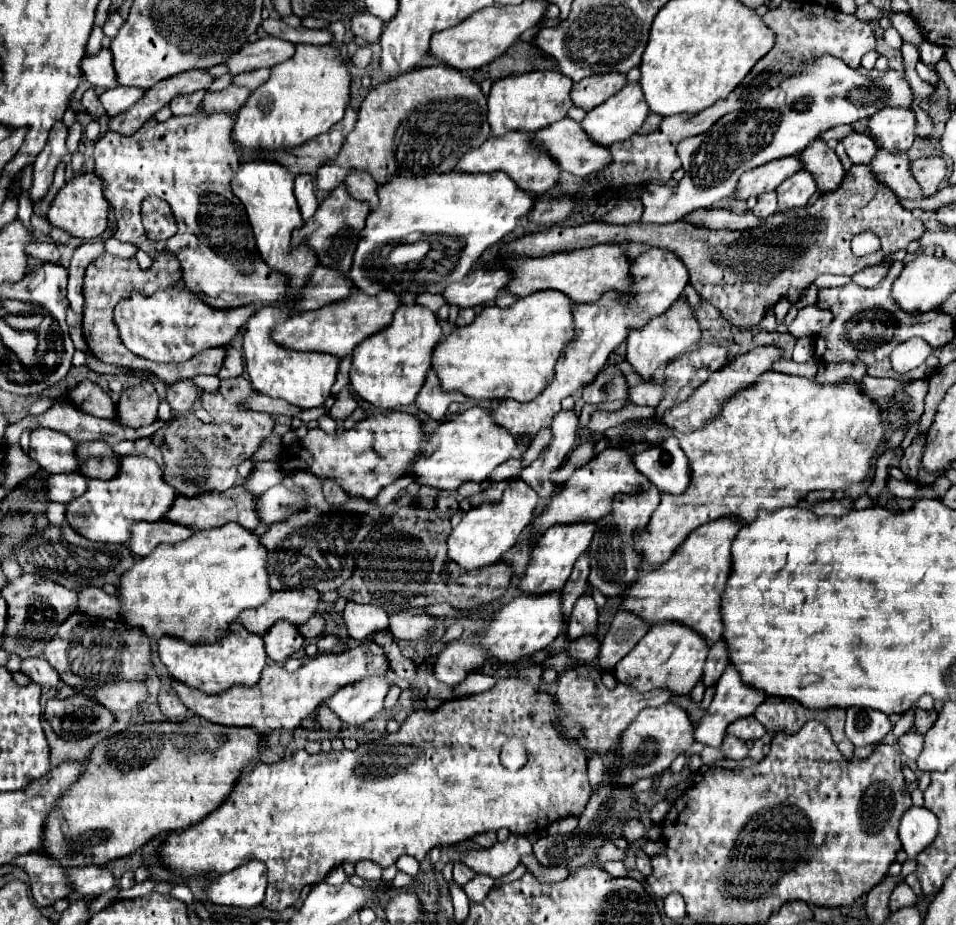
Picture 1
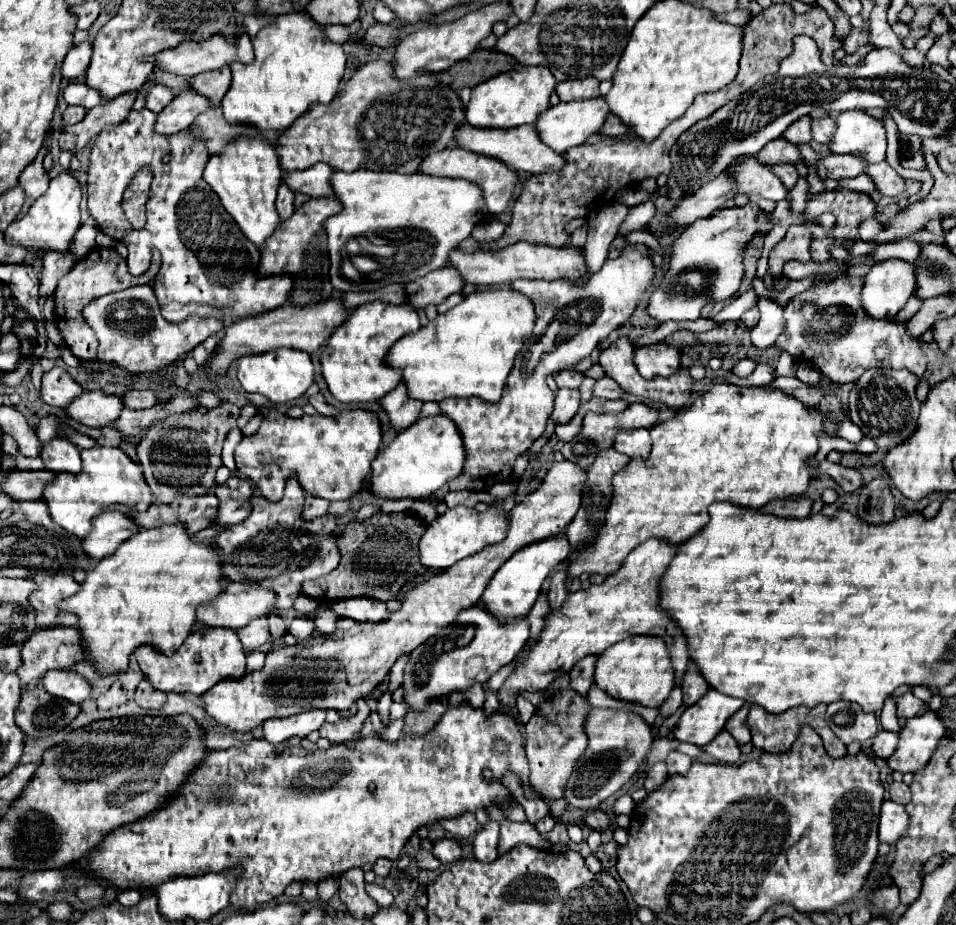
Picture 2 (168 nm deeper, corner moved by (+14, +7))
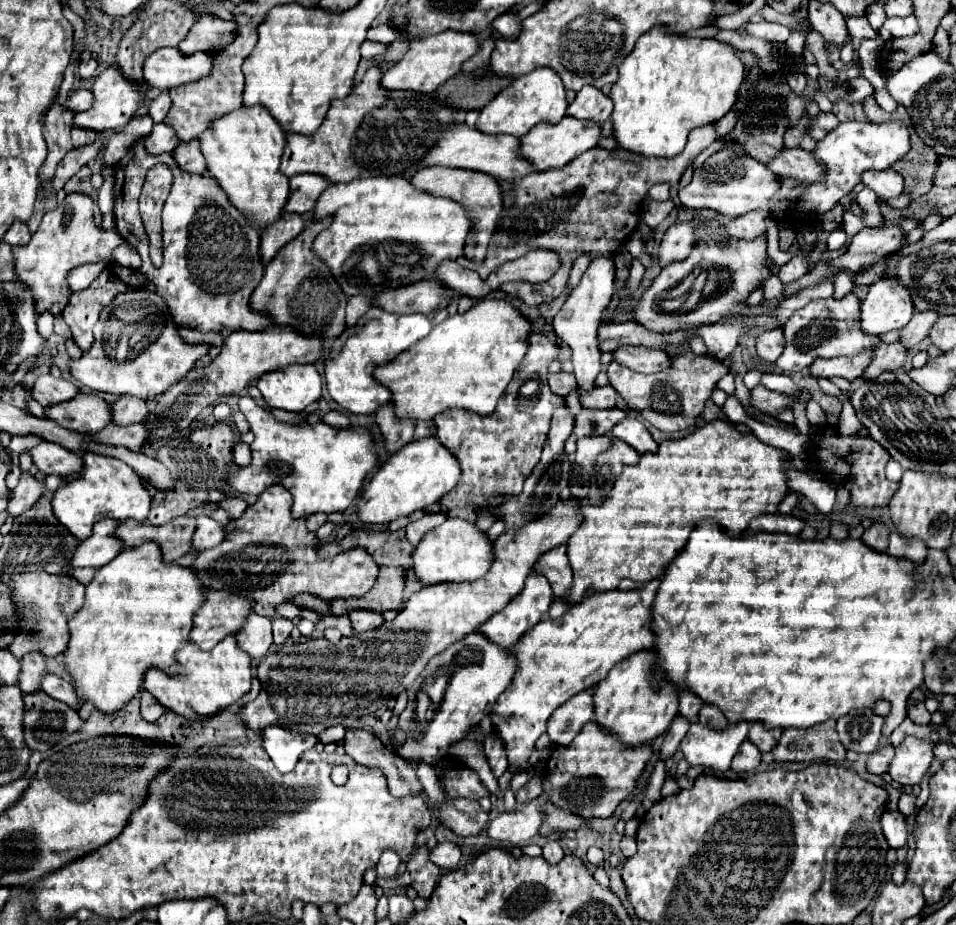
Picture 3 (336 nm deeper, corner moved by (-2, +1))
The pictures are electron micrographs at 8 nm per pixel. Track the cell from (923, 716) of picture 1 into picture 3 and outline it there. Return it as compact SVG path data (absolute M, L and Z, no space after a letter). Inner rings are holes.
M924 702L910 704L910 706L908 706L908 718L910 718L914 724L930 724L930 712L926 710Z

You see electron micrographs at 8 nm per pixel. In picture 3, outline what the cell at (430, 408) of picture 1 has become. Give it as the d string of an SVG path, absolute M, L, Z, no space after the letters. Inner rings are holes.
M384 404L384 406L378 408L376 424L380 426L380 432L382 432L382 438L384 438L384 446L386 446L386 450L390 454L400 450L408 442L412 442L414 422L408 422L408 420L396 422L396 418L392 418L392 406Z

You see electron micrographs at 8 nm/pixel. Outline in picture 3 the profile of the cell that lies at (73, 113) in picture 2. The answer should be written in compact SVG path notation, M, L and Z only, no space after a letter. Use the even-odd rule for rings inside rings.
M72 130L72 144L74 144L74 148L86 146L86 144L90 144L94 140L96 140L96 134L92 134L90 130Z

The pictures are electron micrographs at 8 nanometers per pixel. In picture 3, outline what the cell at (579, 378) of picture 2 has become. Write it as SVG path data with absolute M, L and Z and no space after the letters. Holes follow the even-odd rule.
M548 372L548 386L556 396L566 398L572 390L576 390L576 380L574 374L566 374L566 372Z

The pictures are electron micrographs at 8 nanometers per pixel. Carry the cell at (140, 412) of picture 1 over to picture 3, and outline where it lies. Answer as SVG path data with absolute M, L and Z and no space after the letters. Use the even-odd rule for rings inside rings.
M76 394L72 400L46 406L44 418L78 434L96 434L112 422L112 414L108 414L108 410L110 406L96 394Z

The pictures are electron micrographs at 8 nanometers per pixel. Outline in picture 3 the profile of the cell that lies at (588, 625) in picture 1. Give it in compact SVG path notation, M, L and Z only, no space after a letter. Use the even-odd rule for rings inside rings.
M556 546L540 556L540 560L534 564L534 572L548 578L552 590L568 590L572 582L572 570L566 558L566 546Z

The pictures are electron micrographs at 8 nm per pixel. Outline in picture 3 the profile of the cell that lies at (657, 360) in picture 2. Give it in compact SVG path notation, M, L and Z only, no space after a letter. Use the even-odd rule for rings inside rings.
M620 346L612 352L614 362L642 374L654 374L670 366L670 356L658 348L636 348L636 346Z

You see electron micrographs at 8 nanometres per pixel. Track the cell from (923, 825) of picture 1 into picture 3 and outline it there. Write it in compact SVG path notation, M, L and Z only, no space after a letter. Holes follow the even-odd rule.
M898 810L896 812L884 812L882 814L882 820L880 820L880 826L882 826L882 832L884 832L884 838L888 840L890 848L900 848L906 844L906 818L904 814L900 814Z

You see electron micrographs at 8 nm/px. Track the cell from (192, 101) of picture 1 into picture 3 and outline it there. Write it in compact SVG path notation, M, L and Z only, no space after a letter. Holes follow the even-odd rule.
M162 92L160 96L156 96L152 102L150 102L150 108L148 108L148 116L154 120L154 122L162 122L170 110L172 102L170 102L170 96L166 92Z

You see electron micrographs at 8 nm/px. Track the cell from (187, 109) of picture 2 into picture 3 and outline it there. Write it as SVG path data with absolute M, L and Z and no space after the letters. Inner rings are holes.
M164 122L154 124L154 130L150 136L146 136L144 140L144 148L148 154L164 154L164 152L172 152L178 146L176 136L172 134L172 126L164 126Z

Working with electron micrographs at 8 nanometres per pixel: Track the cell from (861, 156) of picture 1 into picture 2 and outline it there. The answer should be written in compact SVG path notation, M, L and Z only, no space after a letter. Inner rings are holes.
M822 118L812 122L812 136L816 142L832 142L832 134L836 132L836 122L832 118Z

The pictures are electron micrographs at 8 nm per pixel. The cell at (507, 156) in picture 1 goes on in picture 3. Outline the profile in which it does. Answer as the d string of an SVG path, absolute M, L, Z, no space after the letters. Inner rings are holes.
M432 166L432 168L424 168L412 174L410 184L416 186L418 190L432 194L432 196L440 196L440 198L450 198L462 206L466 206L468 216L474 220L474 232L470 232L468 242L464 244L464 258L482 264L486 258L486 248L488 242L494 234L496 222L500 220L502 214L502 192L500 186L494 178L488 178L486 174L476 174L470 170L452 170L452 168L442 168L442 166Z

